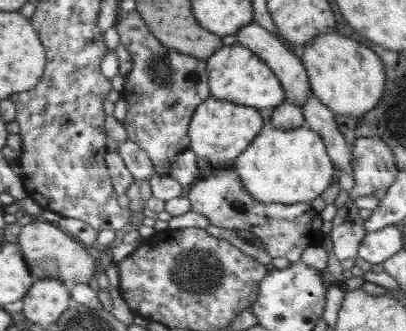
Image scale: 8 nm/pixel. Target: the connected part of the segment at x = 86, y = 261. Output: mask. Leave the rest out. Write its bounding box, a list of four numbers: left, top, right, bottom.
[17,218,95,285]

